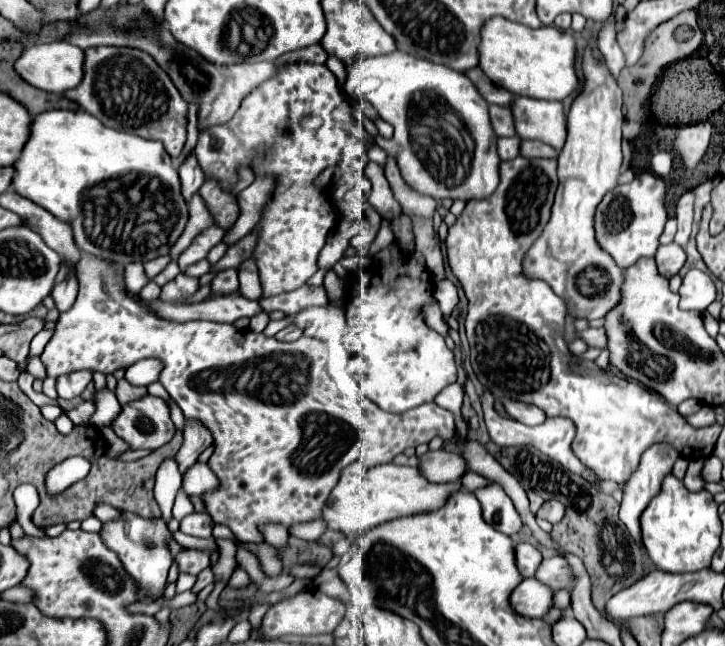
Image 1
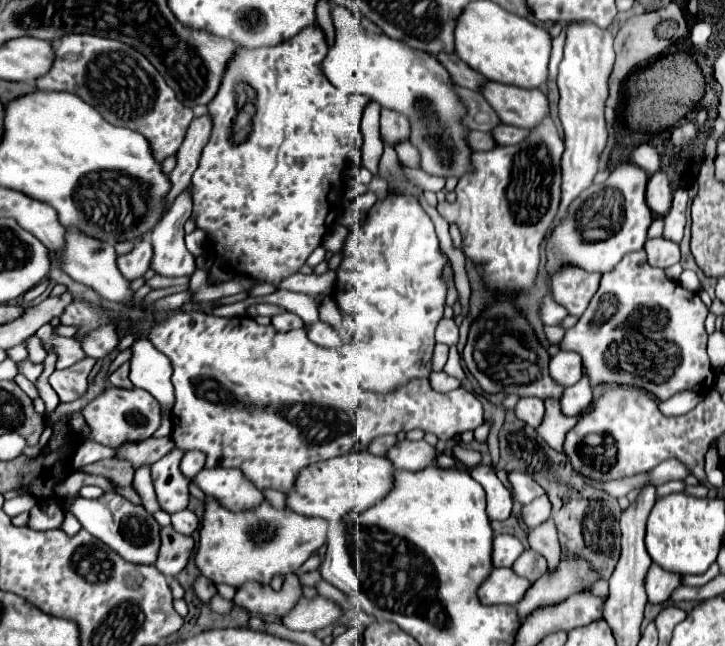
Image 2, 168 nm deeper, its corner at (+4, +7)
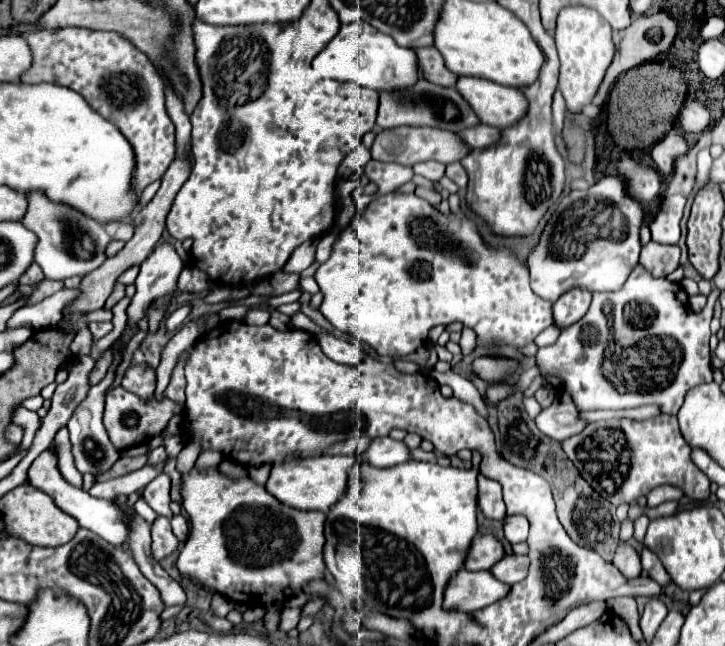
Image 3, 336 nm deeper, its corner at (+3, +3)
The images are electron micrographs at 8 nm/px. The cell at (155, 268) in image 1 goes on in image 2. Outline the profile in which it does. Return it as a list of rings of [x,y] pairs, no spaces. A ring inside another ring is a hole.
[[[143,240],[131,252],[127,252],[123,256],[117,256],[117,268],[121,270],[121,274],[123,274],[125,280],[141,278],[149,270],[151,256],[153,256],[151,244],[147,240]]]

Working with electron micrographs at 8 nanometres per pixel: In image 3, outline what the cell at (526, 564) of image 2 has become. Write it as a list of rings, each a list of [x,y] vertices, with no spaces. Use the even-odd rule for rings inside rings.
[[[508,554],[504,556],[498,564],[492,566],[492,574],[504,582],[504,584],[518,584],[524,580],[526,572],[530,568],[530,558],[528,556],[518,556],[518,554]]]

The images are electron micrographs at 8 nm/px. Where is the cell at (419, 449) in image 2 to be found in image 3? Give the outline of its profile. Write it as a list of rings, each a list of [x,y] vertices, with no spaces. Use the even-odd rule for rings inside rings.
[[[390,436],[374,438],[364,456],[372,466],[396,466],[412,460],[410,448],[404,442],[392,440]]]

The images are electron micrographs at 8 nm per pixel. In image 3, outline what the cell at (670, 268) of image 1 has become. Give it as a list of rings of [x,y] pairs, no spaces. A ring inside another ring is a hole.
[[[648,242],[642,246],[640,264],[652,274],[652,276],[668,276],[678,268],[680,260],[680,248],[678,246],[666,246],[658,242]]]

